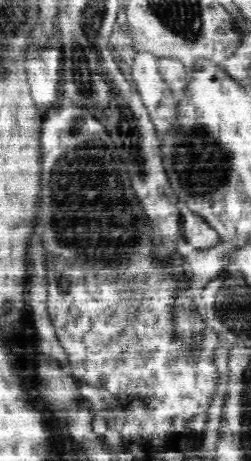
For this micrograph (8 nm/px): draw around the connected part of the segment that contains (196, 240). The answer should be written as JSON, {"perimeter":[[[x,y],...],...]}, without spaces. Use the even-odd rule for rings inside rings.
{"perimeter":[[[185,203],[178,204],[180,213],[183,213],[183,237],[187,239],[187,243],[191,243],[195,249],[215,247],[219,241],[217,232],[200,215],[195,215]]]}

